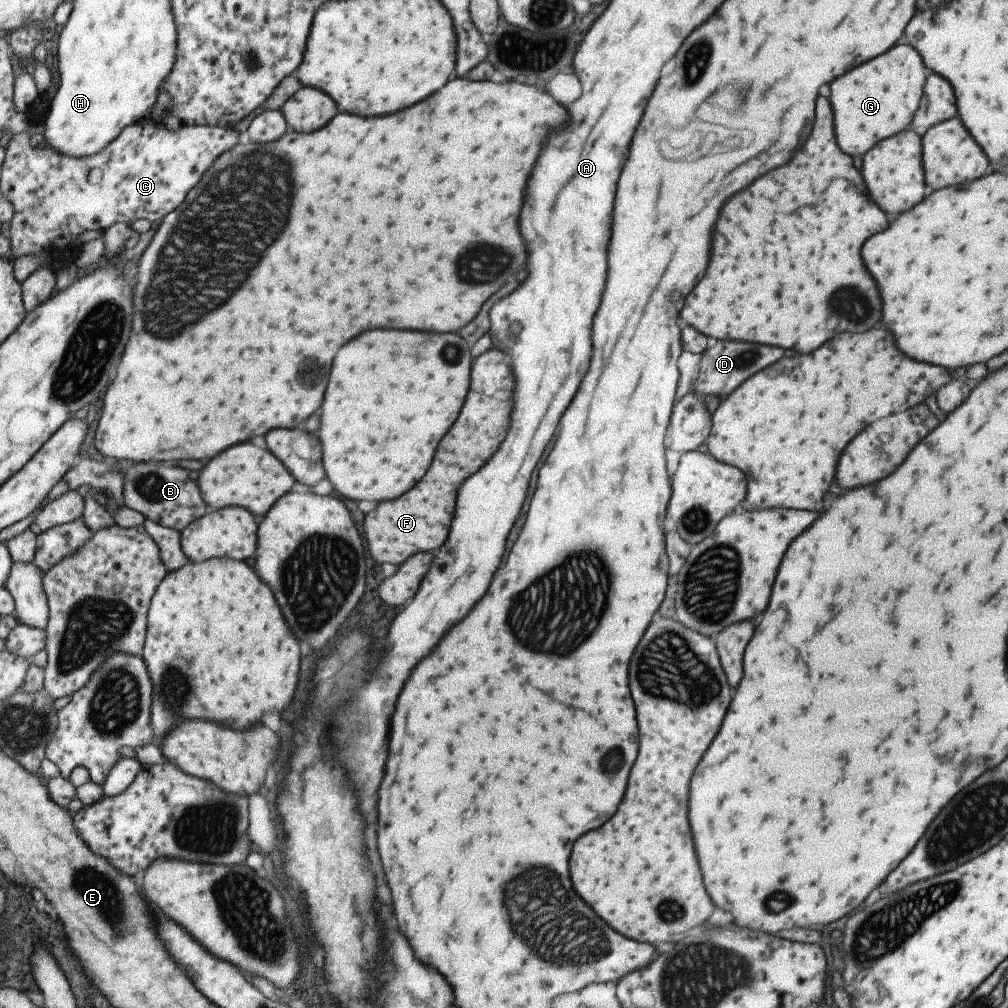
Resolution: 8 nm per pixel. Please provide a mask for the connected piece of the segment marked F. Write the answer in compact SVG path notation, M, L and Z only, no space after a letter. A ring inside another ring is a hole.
M489 350L471 362L465 402L457 420L437 444L425 476L421 476L421 480L403 496L391 502L379 502L371 512L364 514L363 538L375 562L399 566L407 556L417 552L433 552L443 544L459 484L477 472L477 468L481 468L481 464L497 450L497 444L505 436L511 396L509 390L509 366L505 364L501 352Z

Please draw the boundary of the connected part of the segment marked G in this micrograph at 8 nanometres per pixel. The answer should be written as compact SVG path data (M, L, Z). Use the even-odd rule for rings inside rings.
M897 44L881 56L857 66L829 84L833 106L833 130L839 148L849 156L863 156L875 144L905 131L920 104L925 84L925 66L907 44Z

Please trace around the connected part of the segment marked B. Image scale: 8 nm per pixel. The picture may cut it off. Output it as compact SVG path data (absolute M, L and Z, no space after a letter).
M114 460L113 470L119 471L123 480L124 506L143 515L161 527L171 528L181 533L193 520L204 516L208 509L201 499L199 488L195 481L189 478L187 470L157 462L149 463L120 463Z

